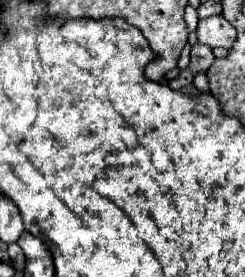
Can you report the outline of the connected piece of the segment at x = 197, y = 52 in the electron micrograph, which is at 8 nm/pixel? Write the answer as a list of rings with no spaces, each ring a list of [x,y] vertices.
[[[195,43],[191,47],[191,61],[189,65],[177,75],[177,79],[171,79],[169,81],[169,87],[171,89],[181,89],[185,85],[191,85],[193,77],[199,73],[199,71],[207,71],[211,67],[211,63],[215,61],[215,55],[209,47],[201,45],[201,43]]]

